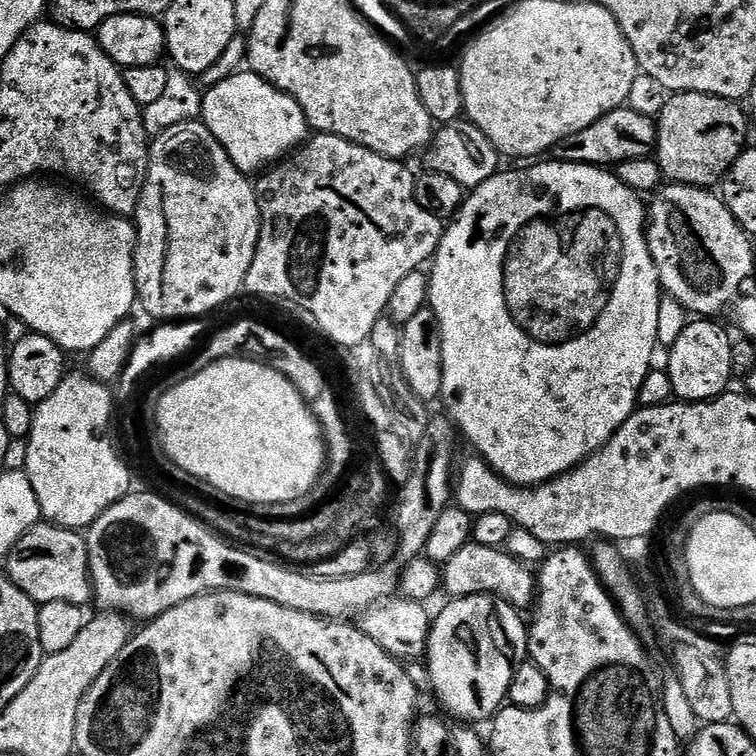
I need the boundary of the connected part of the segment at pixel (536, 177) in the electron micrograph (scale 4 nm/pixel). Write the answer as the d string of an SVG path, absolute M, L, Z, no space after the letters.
M536 162L531 166L521 167L524 168L521 172L501 171L486 182L482 182L482 186L471 189L470 195L465 199L464 204L460 207L460 211L452 217L450 223L445 227L444 237L438 246L436 255L430 261L430 271L428 272L427 307L431 308L432 313L438 318L438 326L442 334L442 390L440 391L440 395L442 397L442 405L444 404L445 410L448 411L446 413L447 419L455 425L459 435L463 439L465 436L480 451L477 453L503 480L509 480L511 484L517 486L544 484L547 480L552 480L554 477L562 475L563 472L569 472L572 468L577 468L586 457L593 456L631 418L633 412L638 407L642 382L646 378L646 374L652 371L654 367L652 355L655 354L656 350L658 351L658 312L659 302L662 297L660 275L654 266L654 258L648 249L646 239L646 204L645 201L640 201L643 200L641 193L630 190L630 186L626 186L611 171L605 170L603 167L595 164L540 163L544 162Z

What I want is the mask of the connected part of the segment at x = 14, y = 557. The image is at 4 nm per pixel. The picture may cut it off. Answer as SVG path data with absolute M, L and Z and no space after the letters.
M39 522L22 534L6 555L8 577L38 606L70 602L81 606L94 600L92 576L88 572L88 542L79 531Z

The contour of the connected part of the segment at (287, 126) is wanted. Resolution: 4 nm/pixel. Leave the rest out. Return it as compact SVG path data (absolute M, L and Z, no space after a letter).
M239 70L209 87L203 93L200 118L245 174L261 171L291 153L310 130L300 103L251 70Z

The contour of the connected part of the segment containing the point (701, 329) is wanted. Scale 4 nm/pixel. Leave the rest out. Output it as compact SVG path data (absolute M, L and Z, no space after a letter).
M696 318L691 321L690 326L685 328L676 342L667 349L668 364L666 371L672 383L672 394L680 402L699 402L702 400L715 400L716 397L724 395L729 391L728 384L734 380L731 366L731 352L734 343L733 337L724 336L720 328L716 328L717 321L712 318Z

